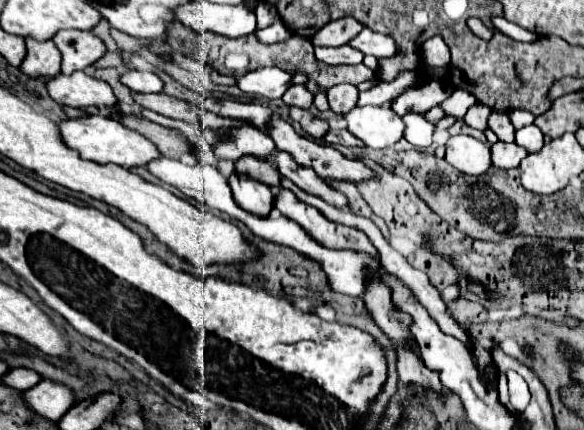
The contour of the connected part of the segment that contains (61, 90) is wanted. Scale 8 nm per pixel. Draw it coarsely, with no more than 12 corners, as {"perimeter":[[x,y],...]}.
{"perimeter":[[85,72],[47,80],[57,104],[115,106],[111,86]]}

